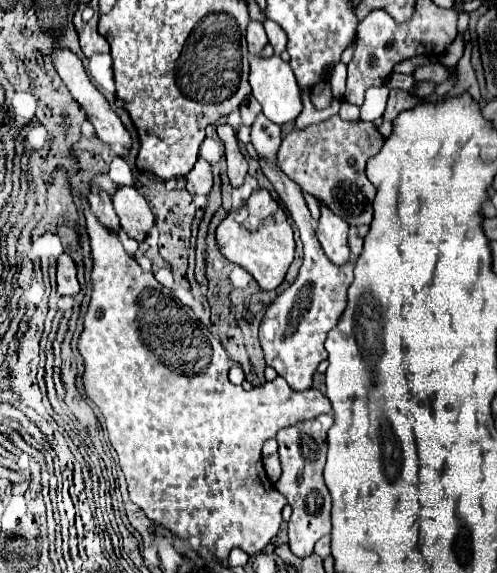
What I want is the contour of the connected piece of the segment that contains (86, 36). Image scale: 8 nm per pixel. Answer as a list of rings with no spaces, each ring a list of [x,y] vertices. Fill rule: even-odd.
[[[91,19],[91,27],[87,29],[77,29],[79,33],[79,41],[81,41],[81,49],[85,53],[85,57],[91,57],[95,53],[109,53],[109,43],[99,35],[99,31],[93,27],[93,19]]]

